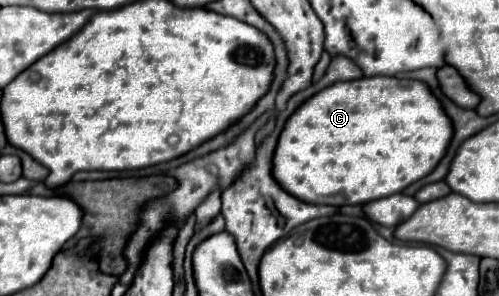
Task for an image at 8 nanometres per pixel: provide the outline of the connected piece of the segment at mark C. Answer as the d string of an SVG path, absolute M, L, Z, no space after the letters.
M363 77L363 79L355 79L355 81L345 81L345 83L335 83L323 91L319 91L317 95L313 95L311 99L307 99L285 123L285 129L279 137L277 143L277 153L275 153L275 161L273 161L273 173L277 173L277 181L281 181L281 185L285 185L285 189L289 189L289 193L293 193L293 197L301 197L301 201L317 201L323 205L335 205L335 207L343 207L343 205L365 205L369 201L381 199L381 197L389 197L395 195L399 191L403 191L405 187L409 187L411 183L423 179L425 175L429 175L439 161L445 157L447 147L453 139L453 123L447 117L441 101L431 93L431 89L427 87L427 83L423 81L415 81L409 79L397 79L397 77Z

